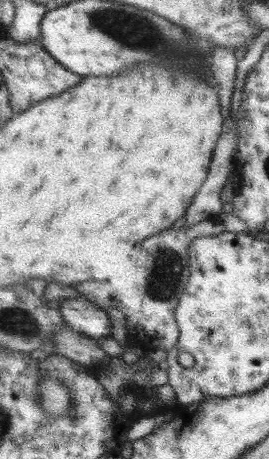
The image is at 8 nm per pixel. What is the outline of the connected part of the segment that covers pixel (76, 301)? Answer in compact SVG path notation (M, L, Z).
M86 297L64 298L59 311L65 324L89 338L98 341L113 334L113 320L109 319L109 313Z

